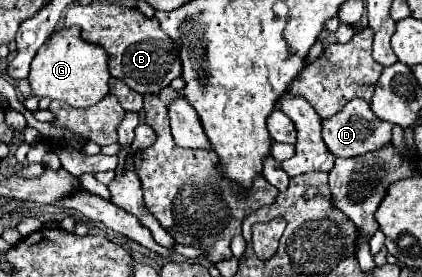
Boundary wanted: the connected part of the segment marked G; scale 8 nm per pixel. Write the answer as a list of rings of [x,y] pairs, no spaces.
[[[60,27],[50,35],[44,47],[38,49],[28,81],[38,97],[62,99],[68,101],[72,107],[92,107],[102,97],[108,95],[108,53],[94,43],[88,43],[80,35],[80,27]]]

